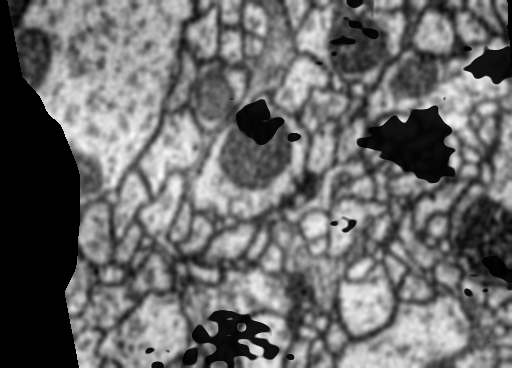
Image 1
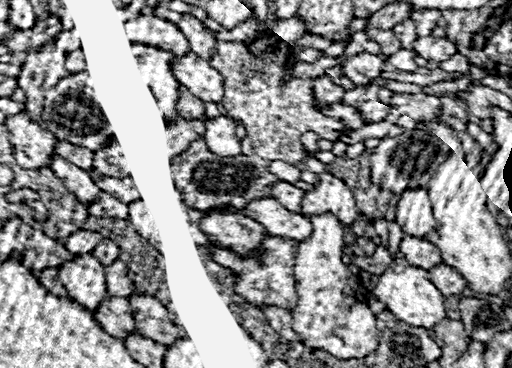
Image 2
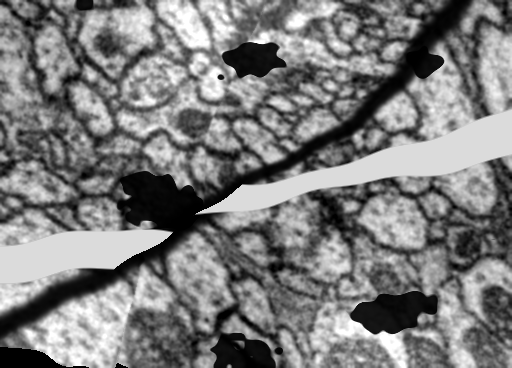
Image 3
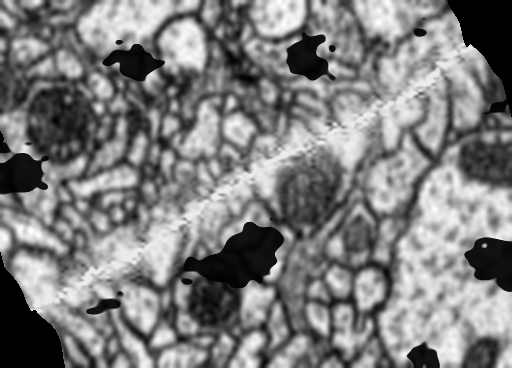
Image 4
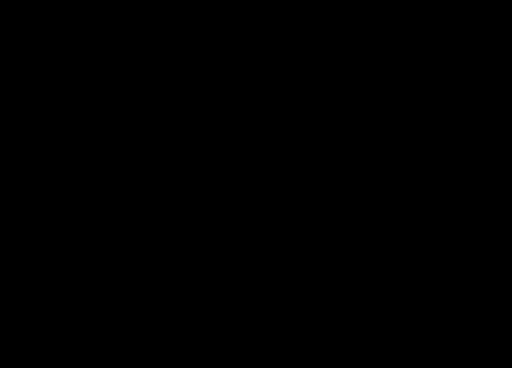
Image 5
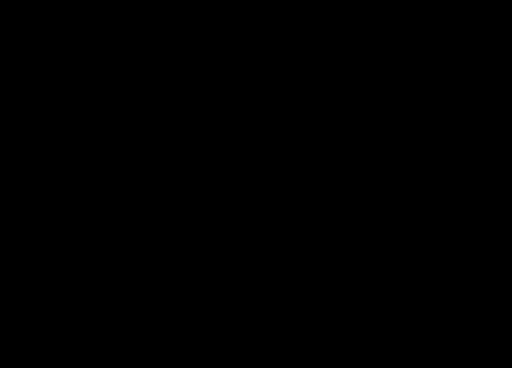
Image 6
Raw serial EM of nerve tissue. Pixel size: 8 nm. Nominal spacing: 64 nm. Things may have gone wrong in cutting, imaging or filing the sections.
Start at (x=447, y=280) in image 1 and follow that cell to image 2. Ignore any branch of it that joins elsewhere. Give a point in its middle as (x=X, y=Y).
(x=375, y=110)

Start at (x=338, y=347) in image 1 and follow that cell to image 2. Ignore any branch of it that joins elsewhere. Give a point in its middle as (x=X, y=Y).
(x=414, y=250)

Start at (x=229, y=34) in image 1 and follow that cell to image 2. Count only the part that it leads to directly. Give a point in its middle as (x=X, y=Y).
(x=117, y=275)

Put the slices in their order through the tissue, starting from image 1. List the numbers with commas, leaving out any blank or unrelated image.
1, 4, 3, 2

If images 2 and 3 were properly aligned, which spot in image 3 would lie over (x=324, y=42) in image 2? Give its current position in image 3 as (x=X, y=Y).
(x=374, y=8)

